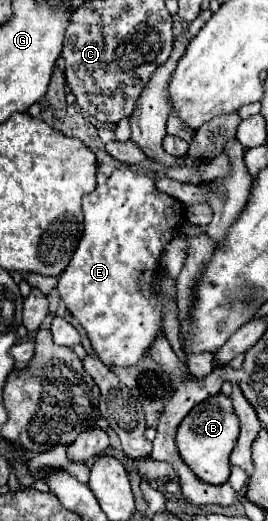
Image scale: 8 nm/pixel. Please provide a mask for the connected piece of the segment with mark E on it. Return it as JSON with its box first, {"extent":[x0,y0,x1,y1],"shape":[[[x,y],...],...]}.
{"extent":[58,166,184,366],"shape":[[[122,166],[116,168],[104,184],[98,184],[94,192],[82,198],[82,210],[84,234],[68,268],[58,278],[58,292],[66,308],[88,332],[98,358],[106,366],[132,366],[146,354],[148,346],[162,328],[162,306],[150,284],[156,276],[164,246],[174,238],[174,228],[182,222],[184,206],[172,196],[160,192],[146,174],[130,166]]]}

